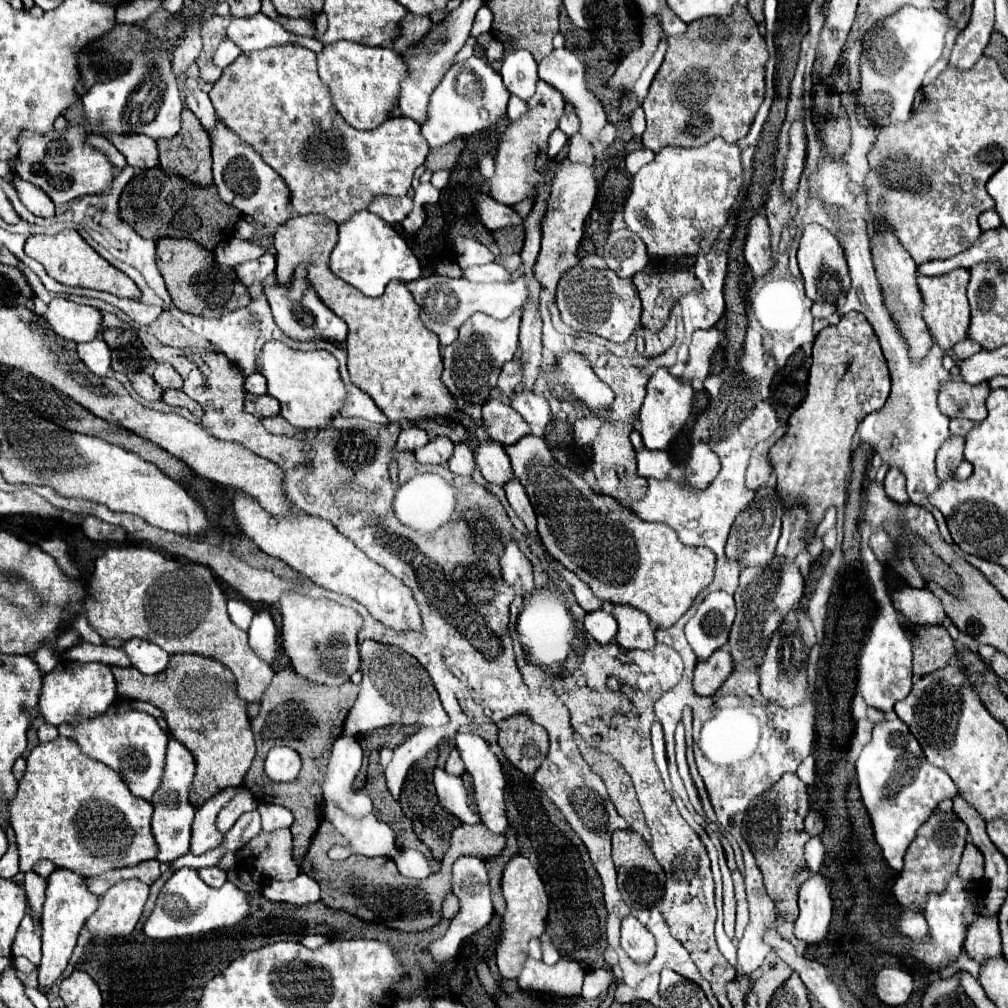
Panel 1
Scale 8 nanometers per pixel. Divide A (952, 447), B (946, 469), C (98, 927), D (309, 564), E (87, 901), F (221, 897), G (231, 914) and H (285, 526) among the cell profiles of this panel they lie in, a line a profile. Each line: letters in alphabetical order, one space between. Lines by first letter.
A B
C
D H
E
F G

